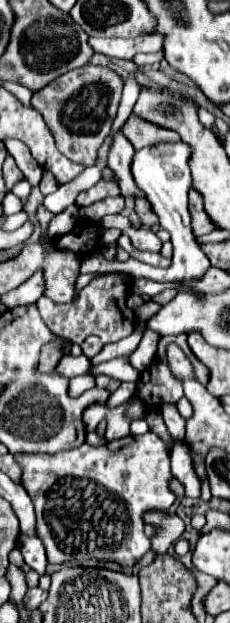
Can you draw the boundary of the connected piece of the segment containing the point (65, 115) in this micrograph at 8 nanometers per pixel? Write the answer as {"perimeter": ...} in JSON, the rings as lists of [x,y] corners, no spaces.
{"perimeter":[[[85,64],[77,70],[59,76],[45,88],[33,92],[31,106],[43,114],[45,122],[49,124],[57,140],[57,148],[61,150],[61,154],[83,166],[93,166],[97,150],[103,144],[115,120],[117,106],[121,100],[121,90],[123,90],[123,80],[115,72]]]}

